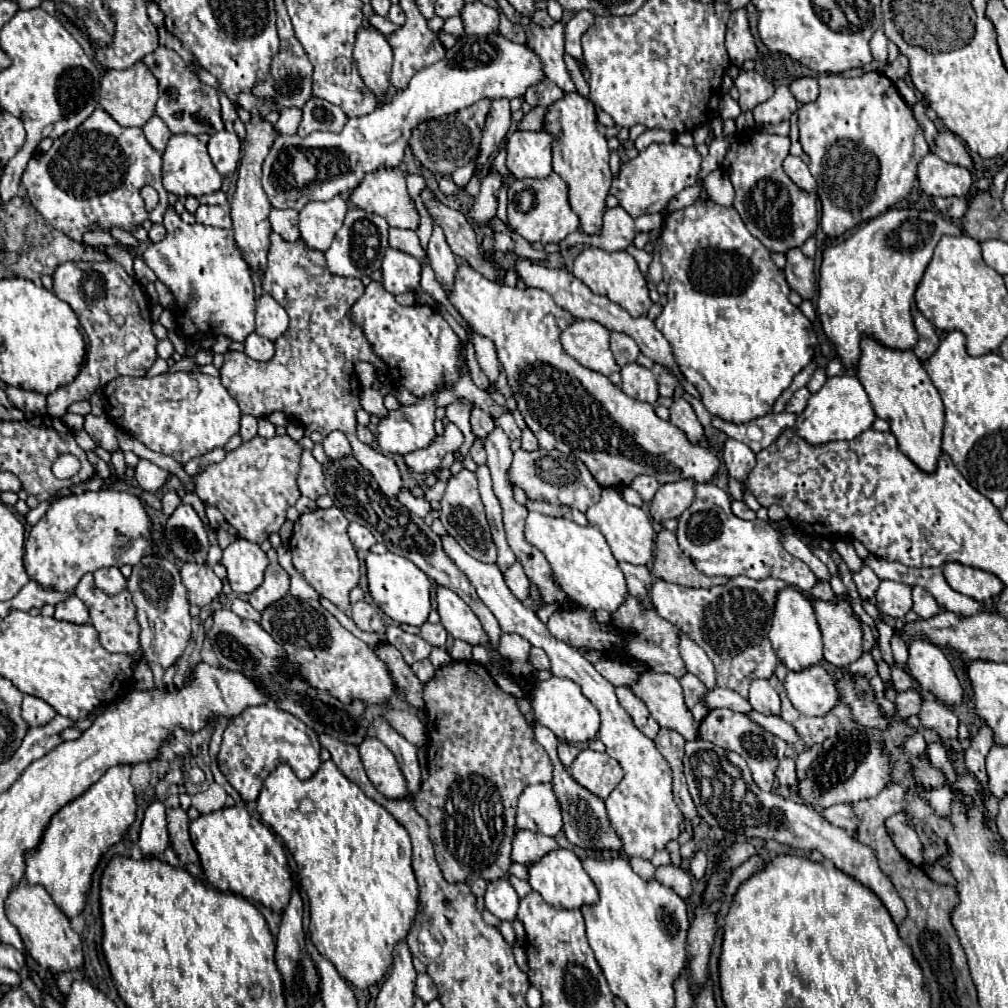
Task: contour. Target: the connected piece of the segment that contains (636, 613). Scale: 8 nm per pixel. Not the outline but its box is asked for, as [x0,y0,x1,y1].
[605,594,687,678]

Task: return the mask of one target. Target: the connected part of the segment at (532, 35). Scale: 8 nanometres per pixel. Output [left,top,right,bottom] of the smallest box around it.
[521,18,575,92]

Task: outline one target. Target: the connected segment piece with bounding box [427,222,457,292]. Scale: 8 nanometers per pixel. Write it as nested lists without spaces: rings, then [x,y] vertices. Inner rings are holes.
[[[433,222],[433,234],[429,240],[427,258],[435,270],[439,284],[445,288],[445,292],[449,292],[453,284],[457,260],[455,260],[455,254],[449,250],[449,244],[445,242],[445,234],[441,234],[441,226],[437,226],[437,222]]]

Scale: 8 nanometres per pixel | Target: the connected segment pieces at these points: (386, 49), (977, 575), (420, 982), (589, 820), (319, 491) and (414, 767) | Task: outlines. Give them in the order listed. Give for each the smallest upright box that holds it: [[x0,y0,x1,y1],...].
[[353,26,393,94],[943,562,1003,602],[415,974,437,1002],[533,721,615,850],[297,450,327,500],[373,714,421,792]]

